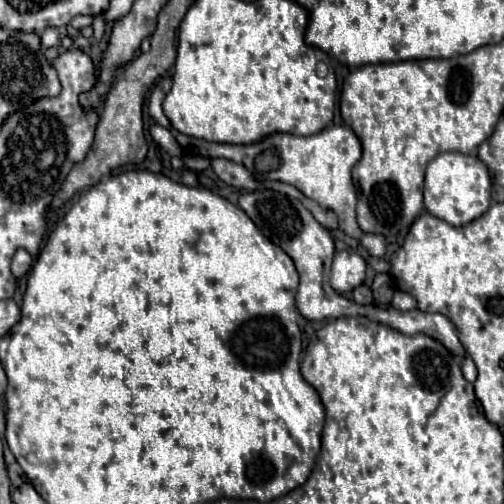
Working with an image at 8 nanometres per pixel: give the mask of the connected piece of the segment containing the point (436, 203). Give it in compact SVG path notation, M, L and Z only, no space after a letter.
M440 152L426 168L424 206L436 218L442 218L452 226L462 226L480 218L490 208L490 190L490 172L478 156L462 152Z

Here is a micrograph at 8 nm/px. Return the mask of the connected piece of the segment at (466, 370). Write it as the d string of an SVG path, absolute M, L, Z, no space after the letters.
M466 354L463 358L462 372L464 378L466 378L469 382L473 383L476 380L478 373L477 368L468 354Z

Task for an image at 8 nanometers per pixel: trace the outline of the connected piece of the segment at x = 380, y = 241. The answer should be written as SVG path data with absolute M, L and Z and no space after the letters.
M364 234L364 236L360 238L360 244L362 244L372 256L378 256L378 258L382 258L384 252L386 252L386 240L384 240L384 236L380 236L380 234Z

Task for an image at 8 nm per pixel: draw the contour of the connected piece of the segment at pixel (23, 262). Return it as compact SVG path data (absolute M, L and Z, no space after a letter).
M20 248L20 250L14 254L12 264L10 264L10 270L12 270L14 278L22 278L22 276L28 272L30 266L32 266L32 256L30 256L26 250Z

